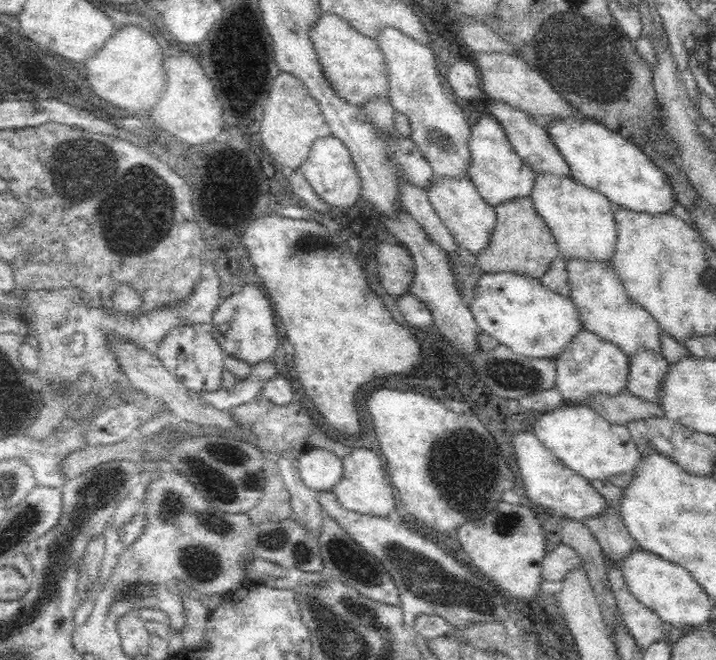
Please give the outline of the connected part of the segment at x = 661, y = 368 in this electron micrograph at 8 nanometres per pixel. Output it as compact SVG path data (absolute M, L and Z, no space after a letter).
M638 346L632 354L628 354L628 372L626 372L626 386L632 394L646 398L658 404L658 378L666 372L668 360L660 350L652 350L646 346Z

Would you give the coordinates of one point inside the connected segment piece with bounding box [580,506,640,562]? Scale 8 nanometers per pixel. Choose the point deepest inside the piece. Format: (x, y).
(607, 528)

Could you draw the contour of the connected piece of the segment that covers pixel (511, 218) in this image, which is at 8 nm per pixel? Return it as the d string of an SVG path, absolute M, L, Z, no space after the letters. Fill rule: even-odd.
M530 196L506 198L504 202L494 204L492 210L494 210L494 226L488 234L486 248L476 254L476 268L488 274L514 272L540 280L542 274L548 272L550 264L556 258L560 258L560 250L550 226L536 214L532 198Z

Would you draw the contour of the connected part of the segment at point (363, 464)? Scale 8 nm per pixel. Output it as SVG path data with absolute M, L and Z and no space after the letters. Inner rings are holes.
M354 448L340 458L342 462L342 476L338 478L336 484L330 486L330 492L336 496L336 500L340 504L344 504L348 510L360 512L360 514L380 514L380 516L388 516L392 510L400 510L394 504L394 496L392 496L392 486L386 478L386 472L382 468L382 458L380 454L366 450L366 448Z

